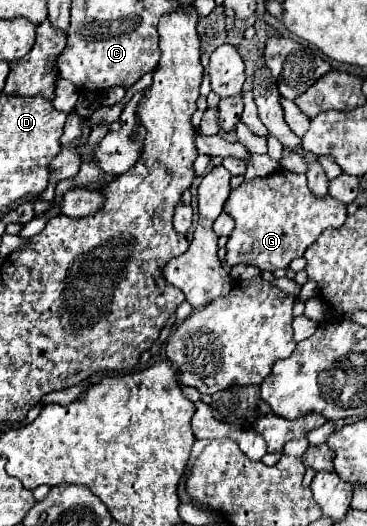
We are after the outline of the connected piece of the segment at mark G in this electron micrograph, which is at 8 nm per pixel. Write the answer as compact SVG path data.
M278 169L268 177L244 181L238 189L230 191L224 211L236 221L236 227L226 243L226 263L246 263L266 271L286 269L292 259L304 255L304 251L320 237L324 229L336 229L346 221L344 203L332 197L318 201L312 197L304 175L284 169Z

